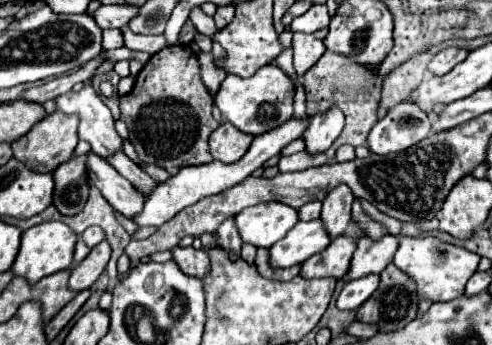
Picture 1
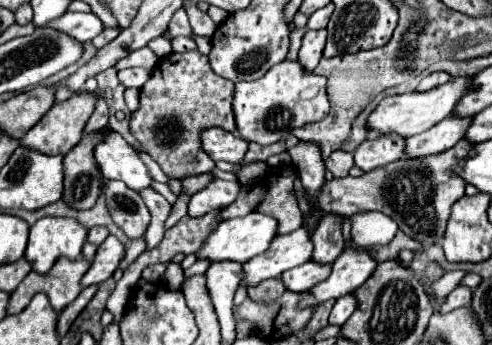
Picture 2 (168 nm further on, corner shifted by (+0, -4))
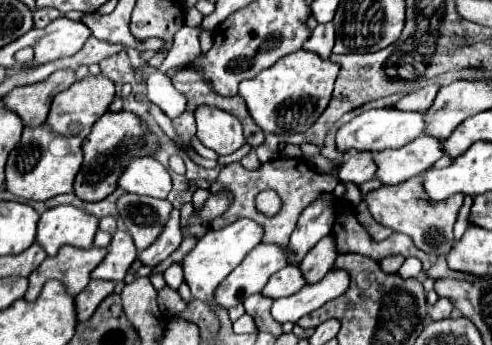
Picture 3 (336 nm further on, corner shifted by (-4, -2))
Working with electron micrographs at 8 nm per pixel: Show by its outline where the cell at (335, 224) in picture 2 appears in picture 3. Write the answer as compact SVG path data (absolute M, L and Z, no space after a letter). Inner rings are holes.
M329 234L329 236L325 236L321 242L317 242L317 244L307 252L307 256L303 258L303 262L299 264L301 274L305 274L305 282L307 282L307 284L319 282L319 280L329 272L329 268L333 266L335 258L337 258L337 252L335 252L333 238L331 238L331 234Z

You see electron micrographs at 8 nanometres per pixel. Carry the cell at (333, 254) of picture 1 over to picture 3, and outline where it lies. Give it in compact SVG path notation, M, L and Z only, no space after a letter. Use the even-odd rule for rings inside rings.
M285 266L269 278L269 282L261 290L261 294L271 300L277 300L277 298L285 298L285 296L295 294L303 286L305 286L305 280L301 276L299 266Z

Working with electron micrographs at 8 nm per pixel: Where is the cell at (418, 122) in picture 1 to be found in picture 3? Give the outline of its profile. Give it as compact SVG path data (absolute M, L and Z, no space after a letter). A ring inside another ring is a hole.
M349 152L343 162L339 164L337 178L347 184L363 184L375 176L377 166L373 164L373 154L371 152Z

